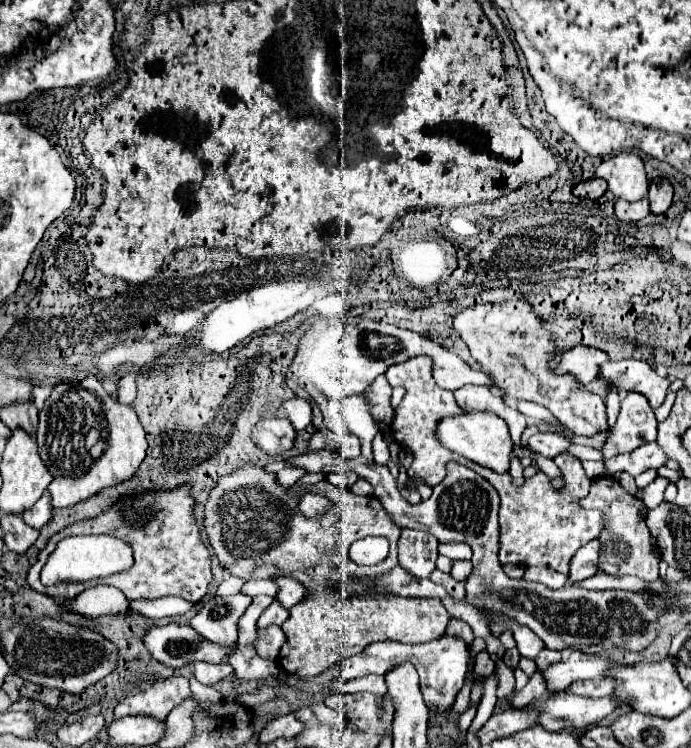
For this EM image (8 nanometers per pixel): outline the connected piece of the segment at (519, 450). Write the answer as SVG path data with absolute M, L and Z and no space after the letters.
M514 445L514 453L535 460L539 466L539 470L546 473L546 475L552 479L552 485L554 485L554 487L561 487L563 485L561 471L553 460L546 458L533 450L524 449L524 447L520 447L520 445Z

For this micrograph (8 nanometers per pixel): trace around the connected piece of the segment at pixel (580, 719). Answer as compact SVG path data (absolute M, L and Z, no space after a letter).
M558 693L544 703L544 707L540 711L540 725L548 731L562 731L562 729L570 729L570 727L582 729L582 727L590 727L590 725L602 721L604 717L614 713L614 709L618 709L618 707L620 707L620 699L614 695L590 699L590 697L580 697L574 693Z

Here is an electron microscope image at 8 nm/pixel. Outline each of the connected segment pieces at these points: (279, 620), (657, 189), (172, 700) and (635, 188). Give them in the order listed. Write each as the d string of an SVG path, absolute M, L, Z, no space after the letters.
M272 601L272 605L260 615L256 627L266 629L268 625L282 625L288 619L288 609L284 609L278 601Z
M662 177L654 179L650 183L650 195L648 195L650 211L656 215L664 213L672 205L672 195L674 195L674 189L668 179L662 179Z
M170 677L166 681L160 681L160 685L152 685L152 689L144 689L140 693L124 697L114 707L114 715L116 715L116 719L126 717L126 715L152 715L152 717L164 721L166 715L176 705L180 705L186 697L192 697L188 679Z
M618 153L602 161L596 169L596 177L606 179L608 189L626 201L638 201L648 193L644 161L634 153Z

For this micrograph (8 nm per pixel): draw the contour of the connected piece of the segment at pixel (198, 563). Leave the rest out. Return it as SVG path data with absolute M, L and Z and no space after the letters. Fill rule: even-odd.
M178 485L176 489L168 491L152 491L142 493L140 497L120 497L110 505L104 513L100 513L94 519L78 521L76 525L64 527L60 533L52 535L46 543L46 549L38 553L38 561L28 569L28 585L40 593L48 595L60 595L60 597L74 597L82 593L88 587L94 587L98 583L118 587L128 601L134 599L158 599L176 595L186 601L198 603L206 591L208 583L212 581L210 571L210 553L202 541L200 527L194 517L194 497L190 495L192 485ZM68 535L116 535L134 551L134 565L124 571L116 573L112 577L106 577L102 581L84 581L84 583L68 583L68 585L56 585L56 587L44 587L40 583L40 569L46 563L46 557L54 551L56 543Z

